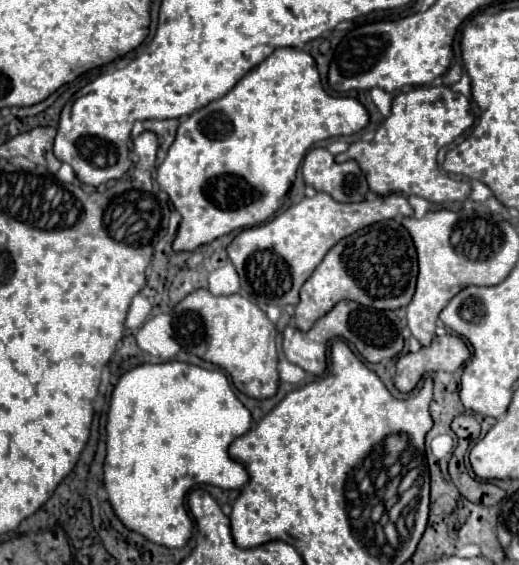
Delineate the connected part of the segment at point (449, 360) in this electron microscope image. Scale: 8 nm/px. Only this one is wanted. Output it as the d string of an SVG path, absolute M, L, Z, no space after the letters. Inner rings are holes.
M454 334L434 338L426 347L410 337L405 340L404 347L407 353L397 359L394 378L400 392L414 390L426 372L456 372L470 358L470 350L464 340Z

